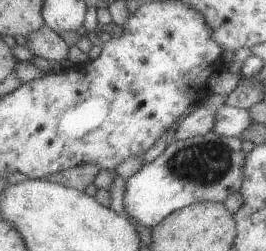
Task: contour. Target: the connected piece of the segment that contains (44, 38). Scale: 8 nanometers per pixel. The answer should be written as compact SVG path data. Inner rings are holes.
M44 24L41 28L30 32L26 38L26 46L33 56L41 56L47 60L65 60L69 45L48 26Z

